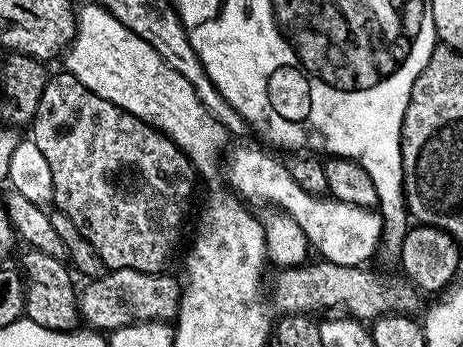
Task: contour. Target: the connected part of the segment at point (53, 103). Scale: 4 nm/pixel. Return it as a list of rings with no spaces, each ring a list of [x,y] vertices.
[[[59,70],[56,76],[54,73],[48,79],[45,90],[41,94],[40,105],[37,106],[34,120],[29,124],[29,130],[31,130],[29,138],[45,154],[45,159],[49,162],[50,173],[53,174],[52,194],[54,196],[54,207],[60,212],[69,214],[69,218],[76,224],[77,230],[81,230],[81,234],[85,234],[85,238],[89,238],[93,250],[97,250],[97,254],[101,254],[104,269],[128,268],[129,270],[141,270],[142,272],[162,273],[166,269],[163,267],[170,262],[171,255],[174,254],[175,247],[178,246],[179,239],[183,236],[183,223],[186,222],[187,215],[191,212],[191,199],[195,196],[197,169],[187,155],[158,129],[152,128],[143,120],[129,114],[124,108],[113,106],[113,102],[93,94],[88,88],[81,86],[81,82],[77,82],[77,78],[73,78],[73,74],[66,70]]]

